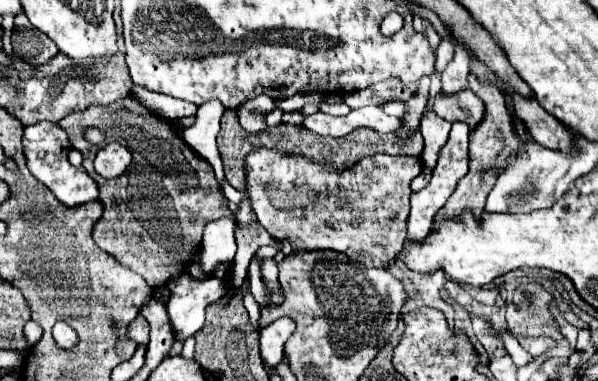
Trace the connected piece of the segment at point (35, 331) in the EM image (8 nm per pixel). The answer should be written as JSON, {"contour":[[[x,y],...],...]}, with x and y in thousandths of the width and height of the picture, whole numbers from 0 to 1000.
{"contour":[[[50,840],[50,845],[40,856],[40,877],[43,877],[43,887],[47,887],[50,903],[60,903],[60,898],[70,887],[70,856],[67,856],[64,845]]]}

